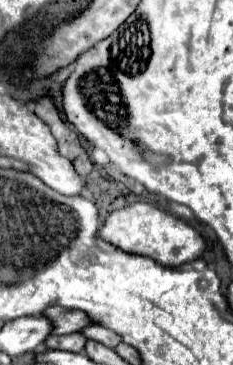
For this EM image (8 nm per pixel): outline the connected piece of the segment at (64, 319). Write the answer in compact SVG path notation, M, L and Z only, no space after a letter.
M47 308L43 312L53 320L53 334L73 334L83 326L91 324L81 310L65 310L65 308Z

